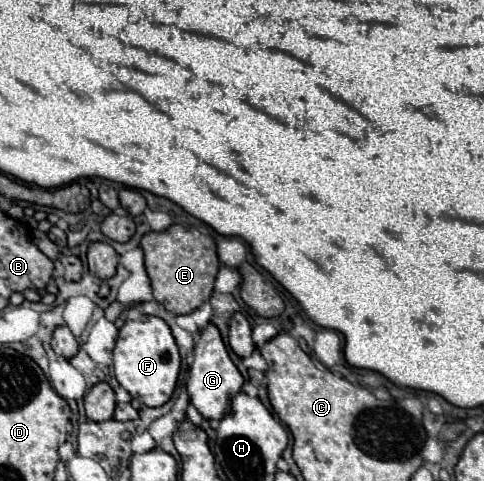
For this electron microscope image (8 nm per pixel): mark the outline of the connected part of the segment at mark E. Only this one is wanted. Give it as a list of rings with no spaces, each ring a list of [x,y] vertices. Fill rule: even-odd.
[[[171,225],[165,231],[149,231],[141,239],[145,267],[151,279],[153,297],[171,313],[185,315],[195,311],[213,293],[215,275],[219,271],[217,245],[213,237],[201,235],[195,227]]]

